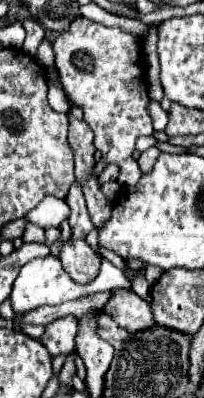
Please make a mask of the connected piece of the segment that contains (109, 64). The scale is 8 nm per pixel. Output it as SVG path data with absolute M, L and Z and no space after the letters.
M84 16L76 18L52 44L56 54L58 78L74 106L82 108L84 122L94 132L94 146L102 152L102 164L116 164L120 168L118 182L135 186L142 176L134 160L134 142L140 136L152 134L152 120L146 112L146 62L138 40L118 28L106 28Z

